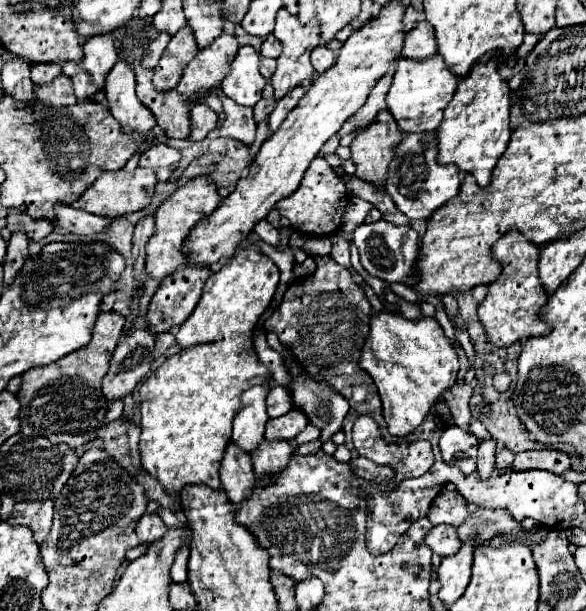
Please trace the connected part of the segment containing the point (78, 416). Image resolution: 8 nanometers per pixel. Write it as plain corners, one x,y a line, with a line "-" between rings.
102,312
94,324
94,332
92,332
92,340
88,346
52,362
46,366
36,366
28,372
24,372
22,376
22,388
16,394
22,408
20,408
20,432
26,436
44,436
48,438
52,444
68,444
72,450
76,450
82,444
88,444
90,440
98,438
104,420
106,420
106,408
108,402
104,400
102,394
102,378
108,374
110,368
110,358
112,352
118,344
118,338
122,334
126,318
122,314
116,312

